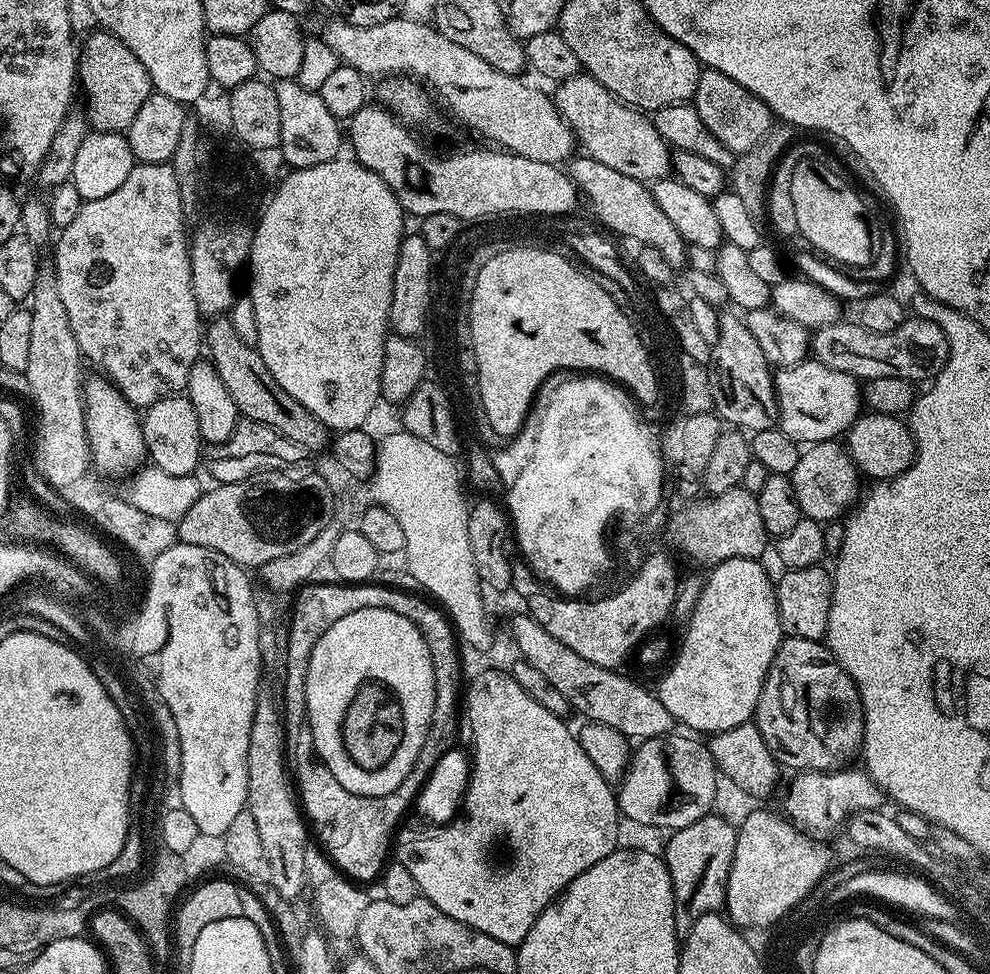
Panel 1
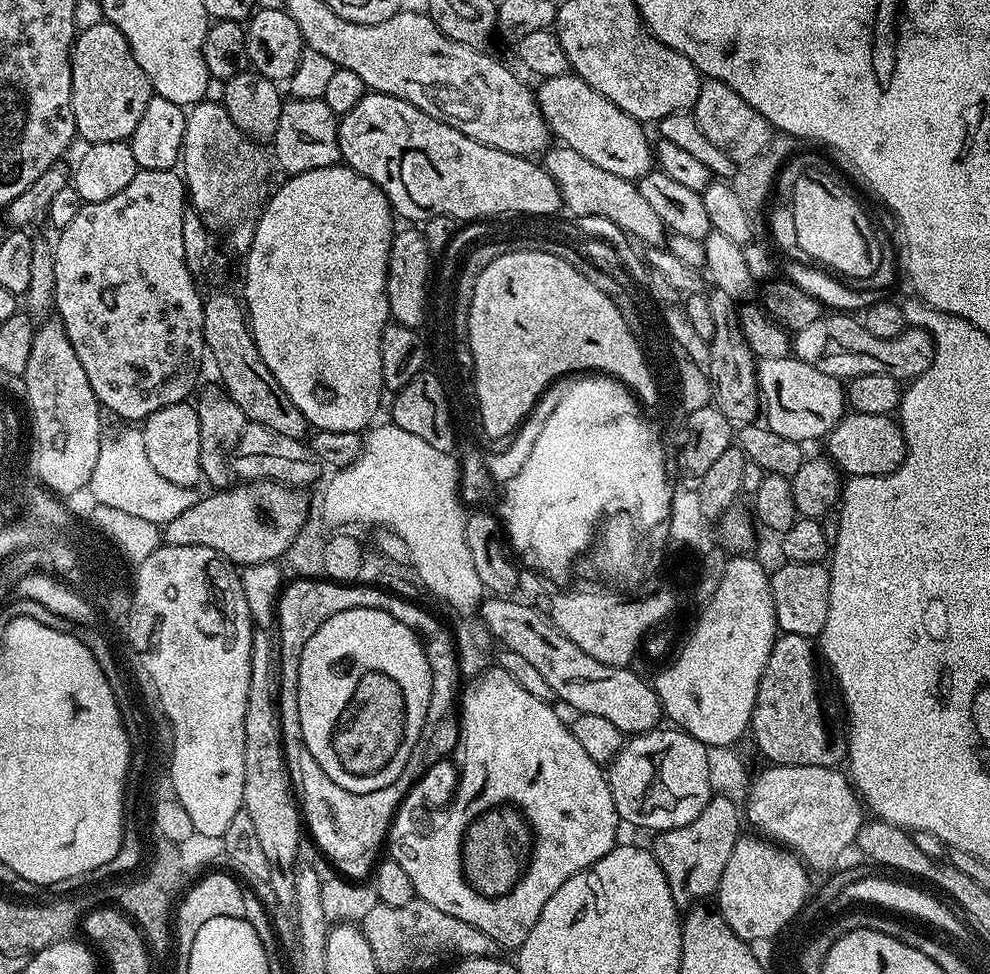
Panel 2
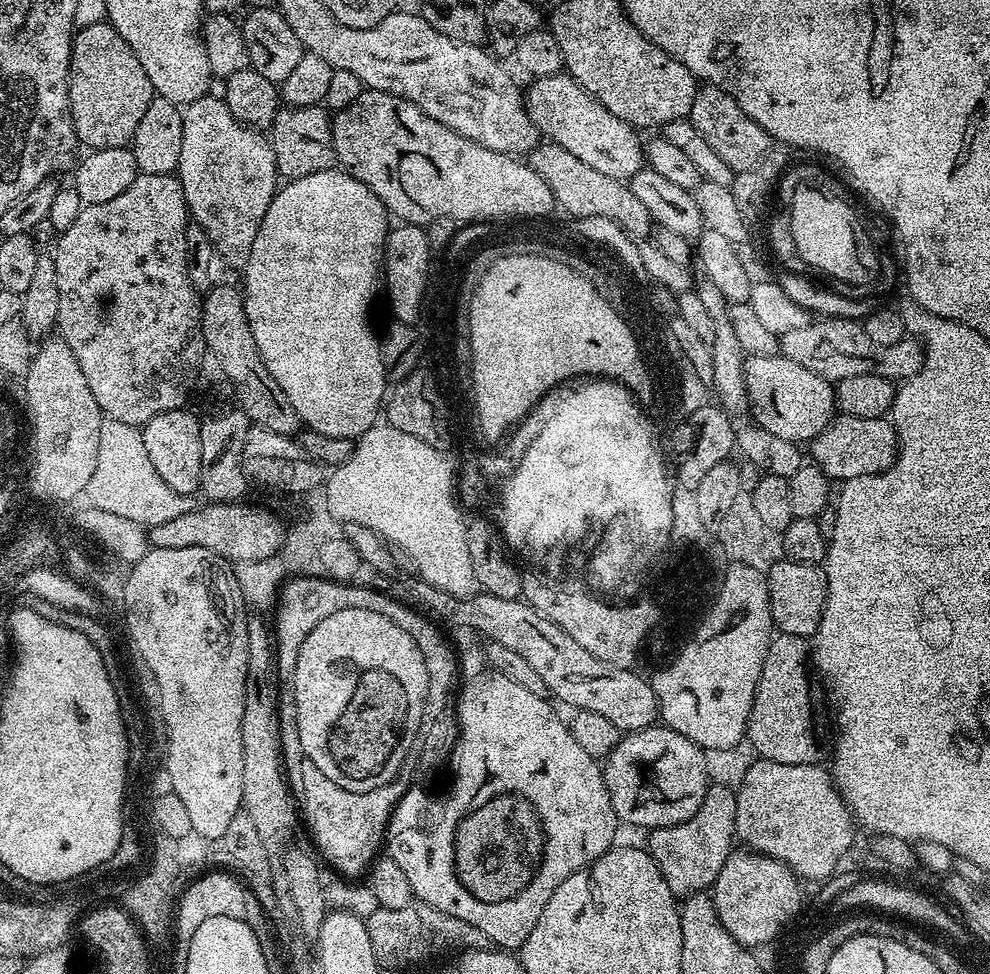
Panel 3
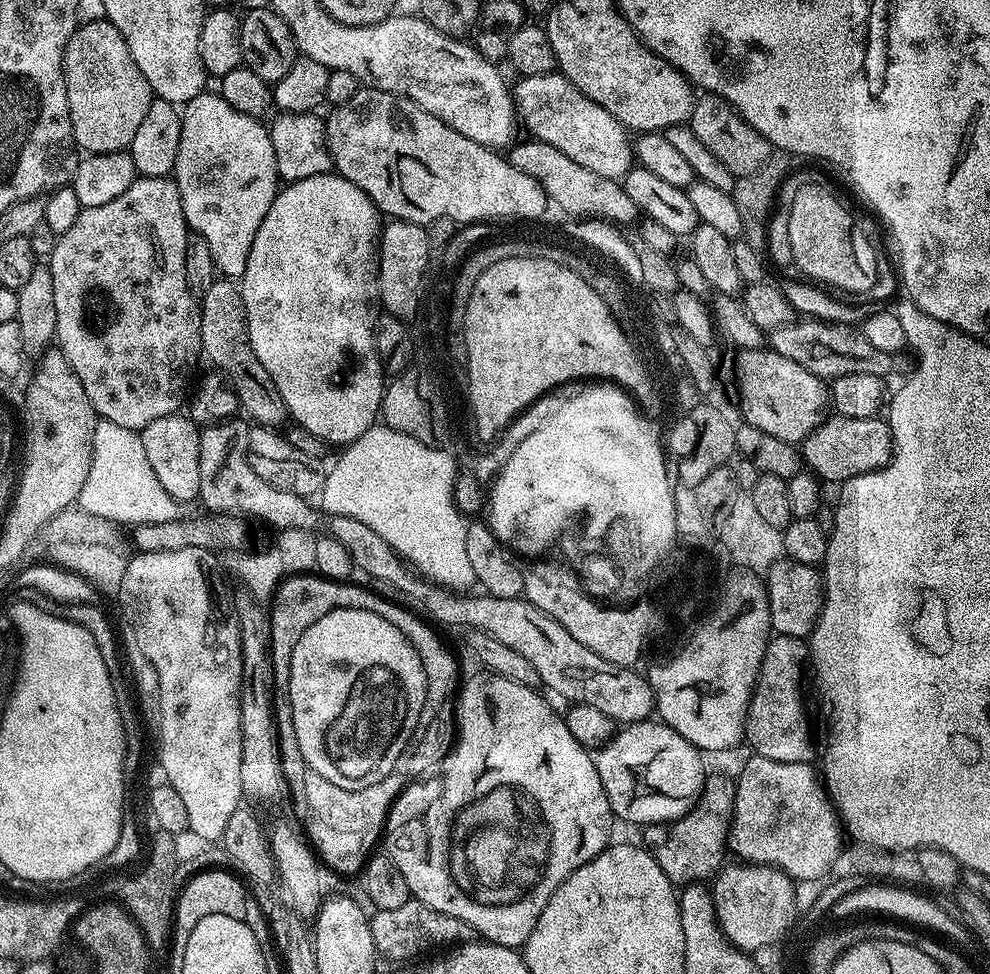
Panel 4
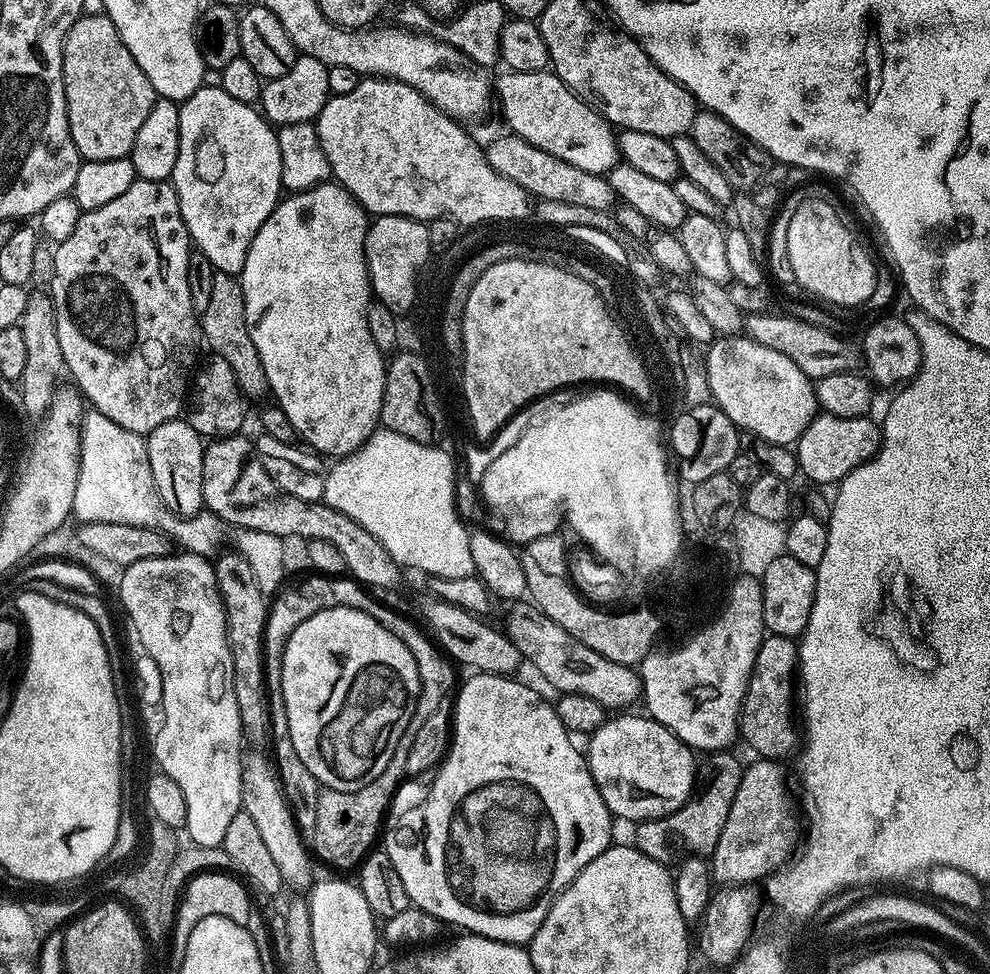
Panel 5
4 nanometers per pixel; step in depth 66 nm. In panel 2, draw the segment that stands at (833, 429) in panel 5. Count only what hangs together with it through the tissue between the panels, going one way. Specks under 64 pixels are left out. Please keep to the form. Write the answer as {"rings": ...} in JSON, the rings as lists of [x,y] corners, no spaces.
{"rings":[[[849,411],[826,437],[827,455],[841,473],[854,476],[888,476],[903,462],[908,452],[904,431],[892,416]]]}

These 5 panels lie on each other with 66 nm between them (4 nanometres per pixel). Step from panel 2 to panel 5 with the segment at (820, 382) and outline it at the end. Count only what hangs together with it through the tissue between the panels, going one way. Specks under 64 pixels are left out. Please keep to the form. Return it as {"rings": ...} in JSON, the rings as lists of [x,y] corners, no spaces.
{"rings":[[[747,335],[713,339],[706,348],[706,363],[712,399],[741,433],[792,446],[818,415],[813,381],[785,354],[762,346]]]}

